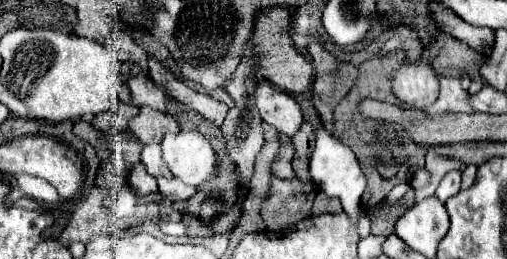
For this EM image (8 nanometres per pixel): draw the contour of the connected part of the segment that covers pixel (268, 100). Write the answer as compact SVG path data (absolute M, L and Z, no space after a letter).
M259 83L253 95L255 95L255 105L261 111L261 119L273 125L279 133L293 137L303 123L301 107L285 91L269 83Z

